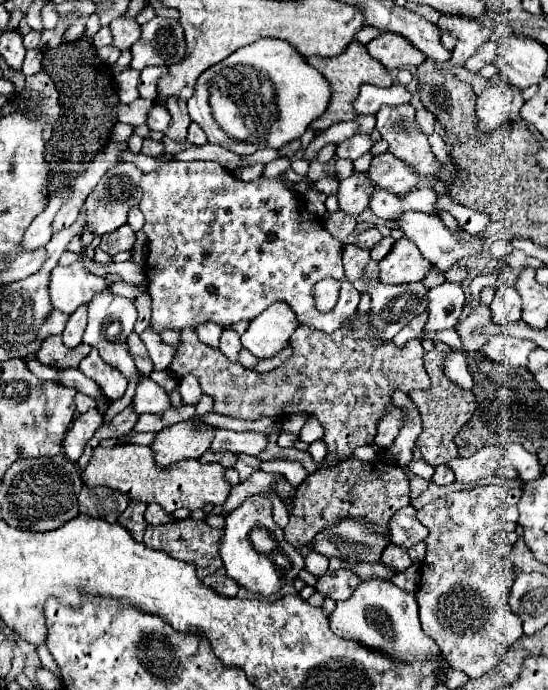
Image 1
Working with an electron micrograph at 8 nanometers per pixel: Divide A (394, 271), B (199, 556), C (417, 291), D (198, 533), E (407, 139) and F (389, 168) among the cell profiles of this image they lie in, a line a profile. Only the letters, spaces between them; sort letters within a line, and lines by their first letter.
A
B D
C
E
F

